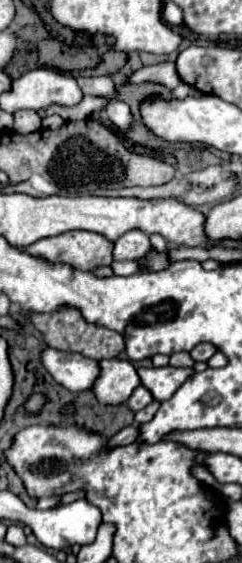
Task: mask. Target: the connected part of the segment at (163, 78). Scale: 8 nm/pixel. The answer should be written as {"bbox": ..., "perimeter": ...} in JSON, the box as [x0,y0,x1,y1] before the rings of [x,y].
{"bbox":[130,62,182,88],"perimeter":[[[162,62],[162,64],[154,64],[154,66],[144,66],[138,72],[134,72],[130,76],[130,82],[140,84],[140,82],[154,82],[154,84],[162,84],[166,88],[176,88],[182,80],[178,76],[176,70],[176,62]]]}

